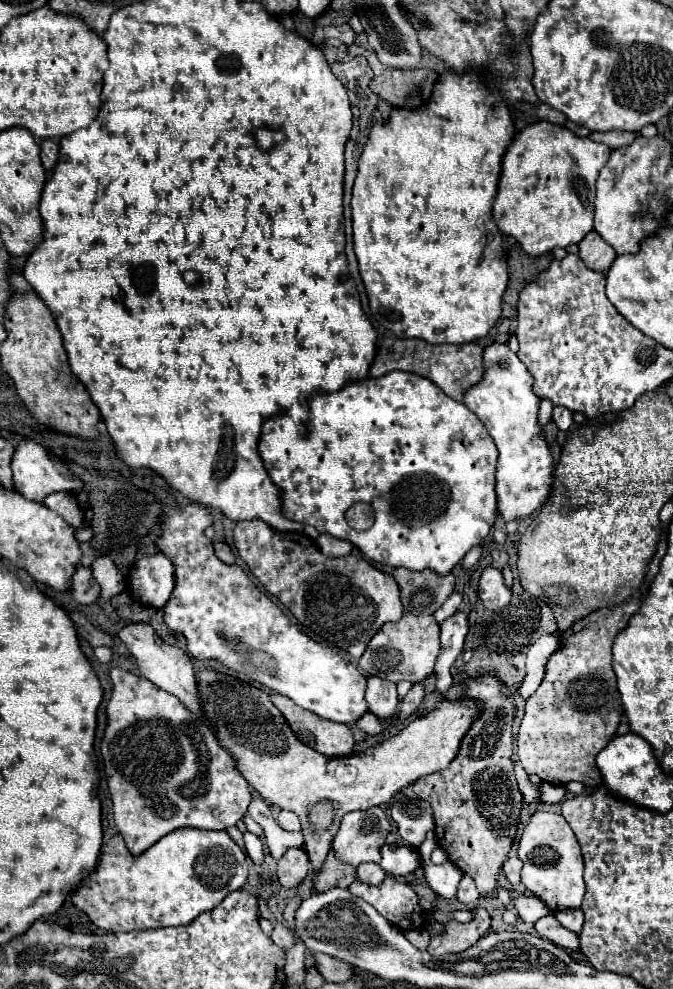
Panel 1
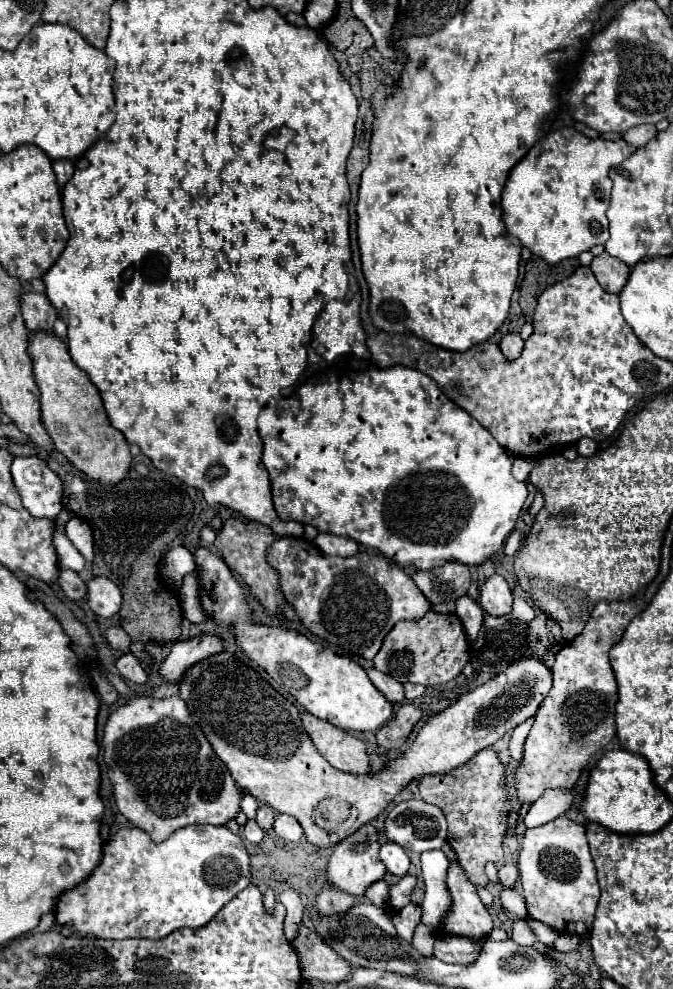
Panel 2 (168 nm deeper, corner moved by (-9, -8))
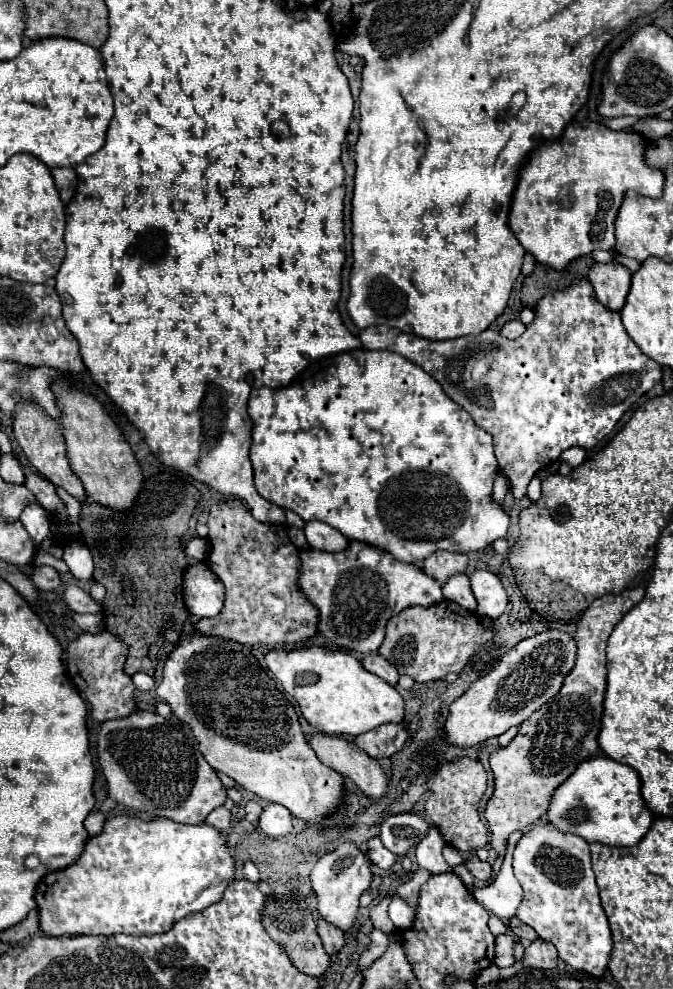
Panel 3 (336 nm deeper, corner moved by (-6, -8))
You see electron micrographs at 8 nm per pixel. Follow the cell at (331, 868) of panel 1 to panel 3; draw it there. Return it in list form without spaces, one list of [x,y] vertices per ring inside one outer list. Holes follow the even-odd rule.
[[[318,918],[318,934],[320,934],[324,950],[328,954],[338,952],[342,948],[342,944],[344,944],[342,930],[338,930],[338,926],[330,926],[330,922],[326,922],[324,918]]]

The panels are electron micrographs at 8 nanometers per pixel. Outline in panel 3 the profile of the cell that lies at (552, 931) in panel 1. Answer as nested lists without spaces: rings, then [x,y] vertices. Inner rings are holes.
[[[512,918],[512,920],[510,920],[510,930],[512,930],[514,936],[526,938],[526,940],[530,940],[530,942],[534,942],[534,940],[538,938],[538,934],[534,932],[534,928],[530,928],[528,924],[524,924],[524,922],[518,920],[518,918]]]

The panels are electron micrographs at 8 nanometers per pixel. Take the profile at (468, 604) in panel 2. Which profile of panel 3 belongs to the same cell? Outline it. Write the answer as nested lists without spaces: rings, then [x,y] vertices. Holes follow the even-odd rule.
[[[456,574],[452,576],[444,586],[442,586],[444,598],[450,602],[456,602],[458,606],[462,606],[468,612],[476,612],[476,598],[470,590],[470,578],[466,574]]]

